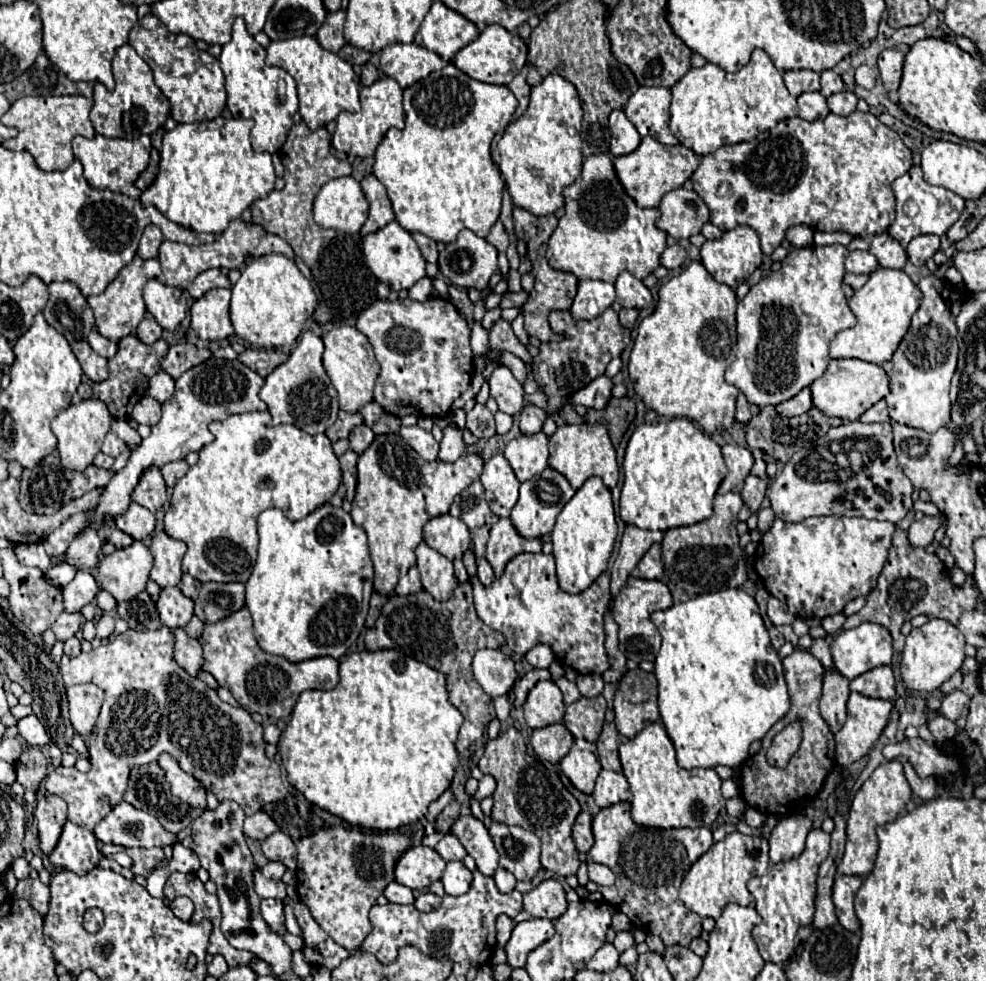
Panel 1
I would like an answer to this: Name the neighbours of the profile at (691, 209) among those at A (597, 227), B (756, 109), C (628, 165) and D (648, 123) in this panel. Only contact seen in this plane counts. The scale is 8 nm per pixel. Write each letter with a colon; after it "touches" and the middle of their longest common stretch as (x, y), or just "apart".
A: touches (659, 227)
B: apart
C: touches (666, 193)
D: apart

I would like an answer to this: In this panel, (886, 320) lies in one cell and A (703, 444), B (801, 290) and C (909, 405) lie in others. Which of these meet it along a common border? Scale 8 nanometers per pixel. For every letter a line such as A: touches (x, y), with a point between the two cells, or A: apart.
A: apart
B: touches (843, 329)
C: touches (910, 320)

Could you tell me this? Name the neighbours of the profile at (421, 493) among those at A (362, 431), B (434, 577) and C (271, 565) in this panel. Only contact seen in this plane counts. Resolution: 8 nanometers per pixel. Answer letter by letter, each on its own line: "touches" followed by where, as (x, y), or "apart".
A: touches (367, 447)
B: touches (415, 552)
C: touches (367, 546)

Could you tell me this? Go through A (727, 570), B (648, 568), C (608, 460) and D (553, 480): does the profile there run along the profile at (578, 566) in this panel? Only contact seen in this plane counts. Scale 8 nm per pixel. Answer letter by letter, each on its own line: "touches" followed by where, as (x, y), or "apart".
A: apart
B: apart
C: touches (598, 477)
D: touches (560, 511)

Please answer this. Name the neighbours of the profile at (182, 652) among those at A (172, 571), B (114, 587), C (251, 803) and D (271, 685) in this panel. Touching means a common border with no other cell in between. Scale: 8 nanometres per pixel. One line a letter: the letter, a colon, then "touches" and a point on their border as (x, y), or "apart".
A: apart
B: apart
C: touches (176, 660)
D: touches (202, 657)

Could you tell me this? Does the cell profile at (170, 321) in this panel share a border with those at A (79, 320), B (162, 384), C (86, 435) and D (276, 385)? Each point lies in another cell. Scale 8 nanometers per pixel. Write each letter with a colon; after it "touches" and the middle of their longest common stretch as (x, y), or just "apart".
A: apart
B: apart
C: apart
D: apart

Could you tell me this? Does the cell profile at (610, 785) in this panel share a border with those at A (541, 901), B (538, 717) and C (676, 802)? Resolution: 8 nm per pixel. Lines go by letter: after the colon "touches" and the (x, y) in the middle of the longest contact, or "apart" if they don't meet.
A: apart
B: apart
C: touches (628, 785)

